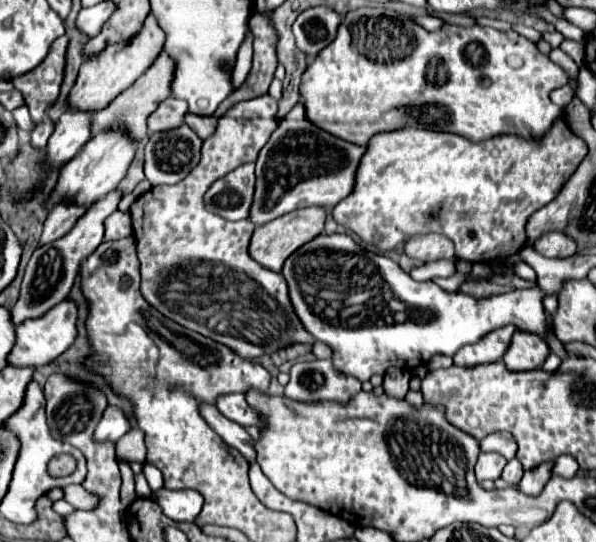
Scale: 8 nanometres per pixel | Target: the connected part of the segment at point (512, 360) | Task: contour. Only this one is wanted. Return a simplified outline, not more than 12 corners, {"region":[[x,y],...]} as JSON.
{"region":[[515,332],[507,370],[535,370],[549,356],[543,336]]}

